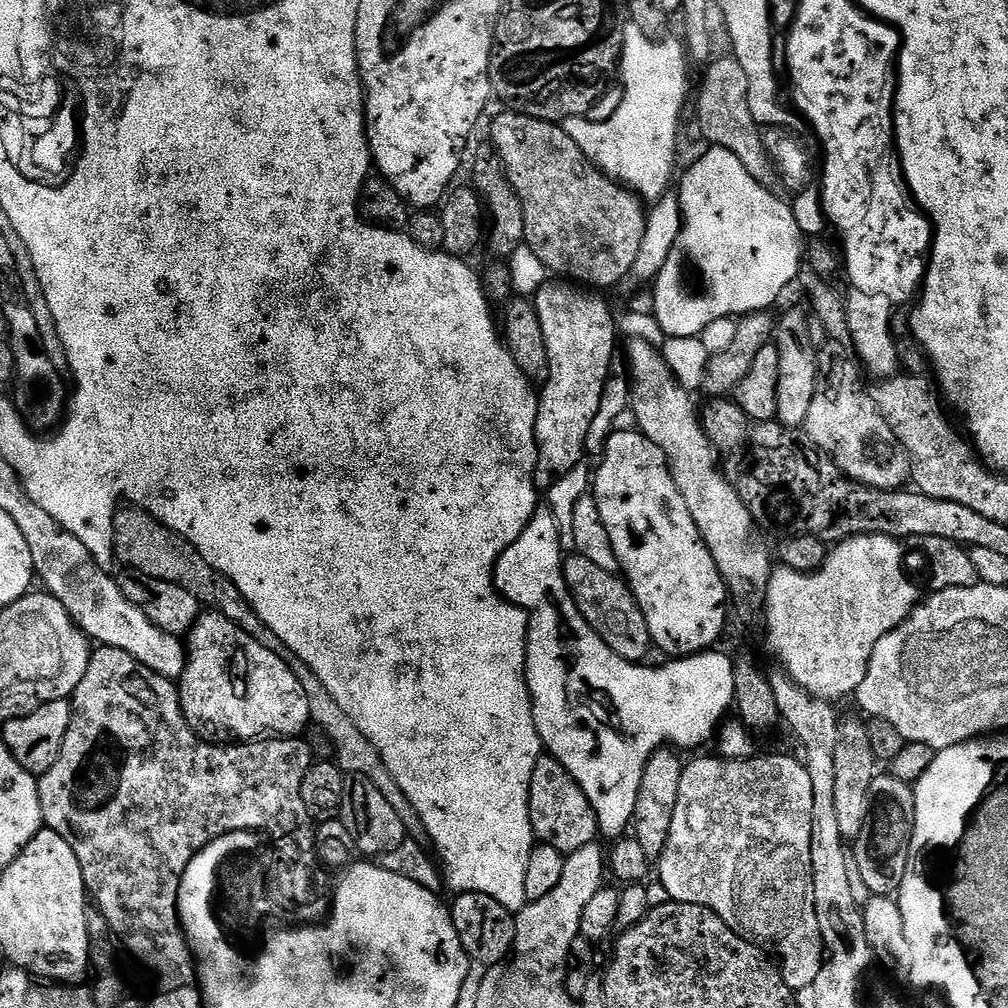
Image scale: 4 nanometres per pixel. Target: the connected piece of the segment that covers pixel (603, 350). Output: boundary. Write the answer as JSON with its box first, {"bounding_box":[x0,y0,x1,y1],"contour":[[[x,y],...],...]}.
{"bounding_box":[533,280,618,492],"contour":[[[548,280],[537,291],[533,304],[545,335],[548,378],[539,393],[540,402],[536,432],[536,464],[534,482],[538,492],[547,492],[554,484],[564,478],[572,468],[580,464],[584,458],[586,438],[590,426],[601,406],[602,390],[609,381],[616,338],[618,339],[618,324],[609,306],[593,291],[568,283],[564,280]]]}

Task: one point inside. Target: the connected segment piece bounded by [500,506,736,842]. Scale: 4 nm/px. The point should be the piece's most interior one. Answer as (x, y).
(602, 718)

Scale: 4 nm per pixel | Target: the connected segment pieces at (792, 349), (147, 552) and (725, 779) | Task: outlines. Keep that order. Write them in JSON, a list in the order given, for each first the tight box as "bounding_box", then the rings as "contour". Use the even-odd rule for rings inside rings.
[{"bounding_box":[774,307,818,429],"contour":[[[803,307],[792,308],[776,320],[774,343],[778,350],[778,410],[776,420],[785,428],[803,429],[810,402],[814,402],[814,386],[818,386],[818,351],[809,337],[809,313]]]},{"bounding_box":[112,506,429,846],"contour":[[[124,506],[117,511],[114,518],[112,546],[115,559],[119,562],[121,560],[128,567],[125,569],[152,582],[161,580],[170,582],[174,586],[182,586],[182,590],[190,590],[190,594],[194,594],[194,598],[198,598],[198,602],[205,609],[221,612],[242,630],[246,630],[246,634],[250,634],[250,638],[262,642],[262,646],[266,646],[266,650],[278,654],[278,658],[282,658],[282,662],[286,662],[286,666],[290,666],[290,674],[294,674],[294,678],[298,678],[302,682],[302,690],[306,690],[306,698],[310,698],[311,723],[317,724],[324,731],[325,738],[332,743],[332,752],[336,755],[333,756],[334,763],[341,772],[348,778],[363,778],[374,782],[374,786],[378,786],[378,790],[382,790],[382,798],[386,798],[386,802],[390,802],[390,806],[394,806],[394,810],[398,810],[398,818],[402,818],[405,833],[420,845],[424,846],[429,843],[428,831],[422,818],[418,818],[418,810],[414,810],[414,806],[410,806],[410,798],[406,798],[406,794],[398,786],[398,782],[394,782],[390,770],[386,770],[386,762],[382,762],[382,758],[378,754],[378,750],[374,750],[370,738],[366,738],[366,734],[362,734],[362,730],[358,730],[358,726],[354,726],[354,722],[350,722],[346,710],[342,710],[342,706],[338,706],[338,702],[334,702],[334,698],[330,698],[330,690],[326,690],[326,686],[322,686],[322,682],[318,682],[314,670],[310,670],[310,666],[306,666],[306,662],[302,662],[302,658],[295,656],[282,642],[282,638],[278,638],[278,634],[274,634],[274,630],[265,626],[262,618],[258,618],[256,611],[244,601],[244,595],[238,590],[238,586],[234,586],[234,582],[230,582],[228,576],[214,570],[214,566],[210,566],[210,562],[206,562],[206,558],[202,558],[202,554],[198,554],[198,550],[189,540],[182,538],[162,522],[158,522],[150,513],[143,512],[142,509],[135,506]]]},{"bounding_box":[658,754,824,990],"contour":[[[757,754],[746,760],[726,760],[719,755],[704,756],[701,760],[688,760],[684,766],[682,782],[678,786],[678,806],[674,806],[674,822],[670,826],[670,834],[666,842],[666,850],[658,861],[660,884],[668,891],[667,899],[677,904],[693,904],[708,908],[734,934],[738,934],[746,942],[767,954],[780,969],[786,986],[793,990],[811,988],[818,978],[818,970],[822,970],[824,961],[824,939],[818,926],[818,914],[814,906],[814,878],[810,862],[810,838],[812,837],[812,819],[814,818],[814,785],[810,783],[810,774],[792,754],[786,756],[763,756]]]}]

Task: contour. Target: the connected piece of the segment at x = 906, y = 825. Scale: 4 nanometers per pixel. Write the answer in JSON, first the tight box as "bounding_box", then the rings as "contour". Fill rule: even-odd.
{"bounding_box":[854,774,916,897],"contour":[[[877,774],[874,782],[870,782],[870,814],[866,814],[866,826],[862,826],[862,834],[854,841],[854,853],[863,881],[866,882],[873,896],[895,897],[902,886],[902,878],[906,878],[906,866],[910,858],[912,835],[916,829],[916,794],[913,785],[898,782],[891,774]]]}

